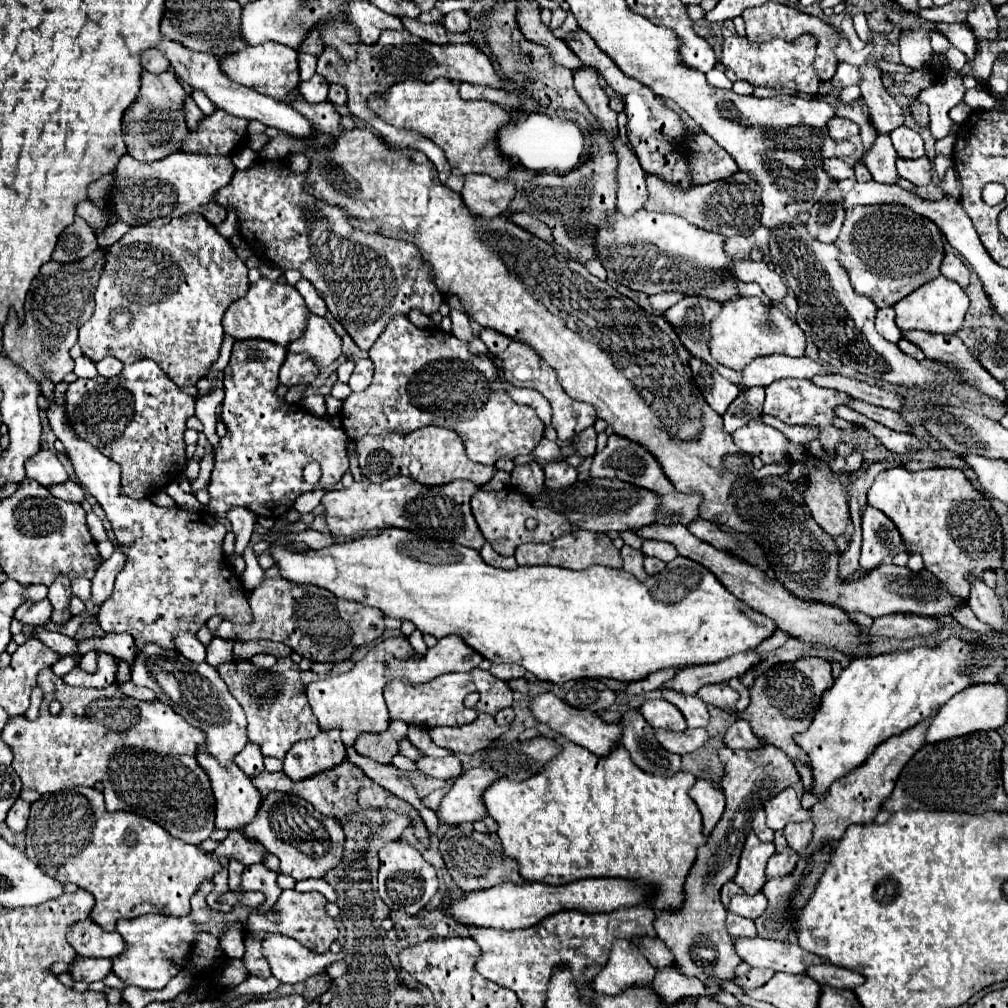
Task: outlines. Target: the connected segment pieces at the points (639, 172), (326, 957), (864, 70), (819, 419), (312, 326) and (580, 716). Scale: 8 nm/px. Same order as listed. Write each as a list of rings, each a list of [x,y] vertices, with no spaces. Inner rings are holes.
[[[617,134],[613,138],[613,148],[619,158],[617,166],[617,210],[625,216],[631,216],[639,208],[645,206],[647,200],[647,184],[645,172],[637,160],[637,156],[627,148],[627,144]]]
[[[267,936],[263,940],[263,954],[269,958],[271,972],[277,980],[285,984],[297,984],[321,974],[329,964],[343,960],[345,950],[339,954],[315,954],[303,944],[297,944],[293,938]]]
[[[871,30],[867,44],[873,46],[873,56],[867,64],[859,66],[861,74],[861,96],[865,100],[865,106],[871,114],[871,124],[879,134],[891,134],[895,128],[899,128],[905,120],[903,108],[897,106],[897,102],[887,94],[883,82],[881,82],[881,70],[877,68],[877,62],[883,58],[883,52],[887,48],[887,34]]]
[[[785,378],[785,380],[775,380],[775,384],[769,384],[765,388],[767,398],[765,398],[765,406],[763,412],[771,414],[787,424],[811,424],[811,426],[819,426],[821,434],[819,440],[821,444],[833,454],[835,446],[841,442],[841,430],[835,428],[831,424],[833,420],[833,408],[839,404],[847,404],[851,400],[851,396],[843,394],[843,392],[835,392],[835,390],[827,390],[821,386],[815,386],[811,380],[797,380],[797,378]]]
[[[311,314],[307,332],[289,344],[289,352],[307,354],[319,368],[329,366],[341,354],[341,338],[323,316]]]
[[[543,692],[543,694],[537,694],[535,698],[529,698],[529,710],[531,710],[531,714],[539,722],[547,724],[551,730],[559,732],[561,736],[565,736],[573,744],[589,748],[595,754],[603,754],[603,756],[609,754],[611,748],[615,744],[619,744],[619,740],[621,740],[621,728],[619,728],[619,724],[605,724],[597,714],[591,714],[587,710],[577,710],[577,708],[565,704],[563,700],[559,700],[551,692]]]

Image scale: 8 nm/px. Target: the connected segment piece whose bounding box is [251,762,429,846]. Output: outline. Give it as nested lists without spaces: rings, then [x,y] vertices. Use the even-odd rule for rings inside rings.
[[[343,762],[343,764],[339,764],[339,766],[331,768],[331,770],[319,772],[319,774],[315,774],[315,776],[303,778],[303,780],[299,780],[299,782],[287,780],[285,772],[267,772],[267,770],[255,774],[255,776],[251,778],[251,782],[255,784],[255,788],[257,788],[263,796],[267,796],[267,792],[271,792],[271,790],[295,792],[297,796],[303,796],[307,802],[311,802],[311,804],[315,806],[315,810],[319,810],[321,814],[331,816],[331,818],[339,818],[339,816],[343,816],[343,814],[347,814],[347,812],[351,812],[351,810],[355,810],[355,808],[369,808],[369,806],[371,806],[371,808],[393,808],[393,810],[399,810],[399,812],[407,812],[407,814],[413,818],[413,822],[415,822],[415,836],[417,836],[425,846],[429,844],[429,840],[427,840],[427,836],[429,836],[429,834],[427,834],[427,828],[425,828],[423,820],[419,818],[417,810],[415,810],[411,804],[407,804],[405,800],[393,796],[389,790],[381,788],[379,784],[375,784],[373,780],[369,780],[369,778],[367,778],[357,766],[353,766],[351,762]]]

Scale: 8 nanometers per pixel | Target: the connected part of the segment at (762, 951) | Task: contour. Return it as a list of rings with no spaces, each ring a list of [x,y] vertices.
[[[735,938],[735,952],[749,966],[771,968],[775,972],[803,974],[809,966],[825,962],[823,958],[799,948],[797,942],[777,942],[765,938]]]

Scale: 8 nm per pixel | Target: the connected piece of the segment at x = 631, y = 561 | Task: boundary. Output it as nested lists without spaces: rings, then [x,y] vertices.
[[[623,546],[621,548],[621,558],[623,558],[623,570],[631,572],[633,576],[637,576],[639,580],[645,580],[647,574],[643,570],[643,552],[641,550],[635,550],[631,546]]]

